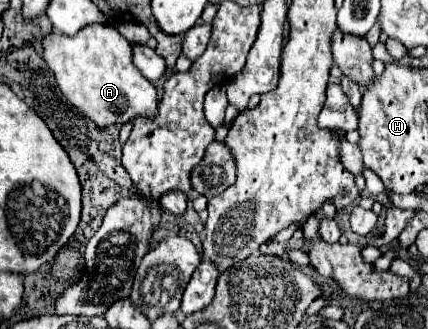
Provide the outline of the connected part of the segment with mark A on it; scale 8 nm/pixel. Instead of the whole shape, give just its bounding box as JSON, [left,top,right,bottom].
[43,24,159,128]

